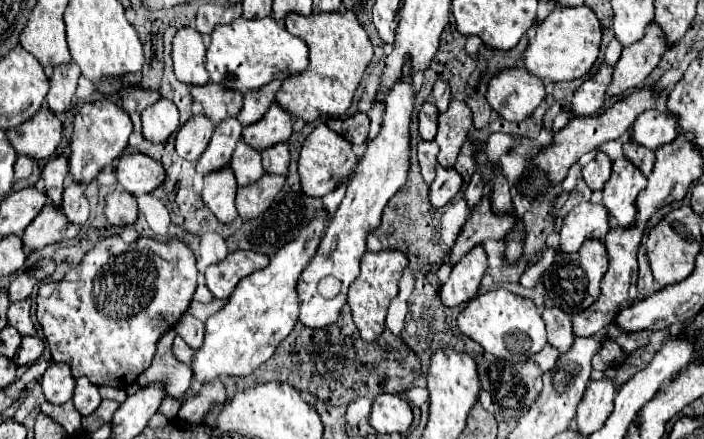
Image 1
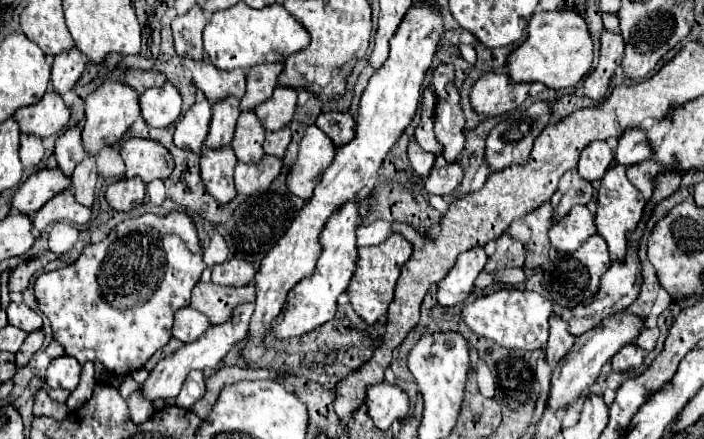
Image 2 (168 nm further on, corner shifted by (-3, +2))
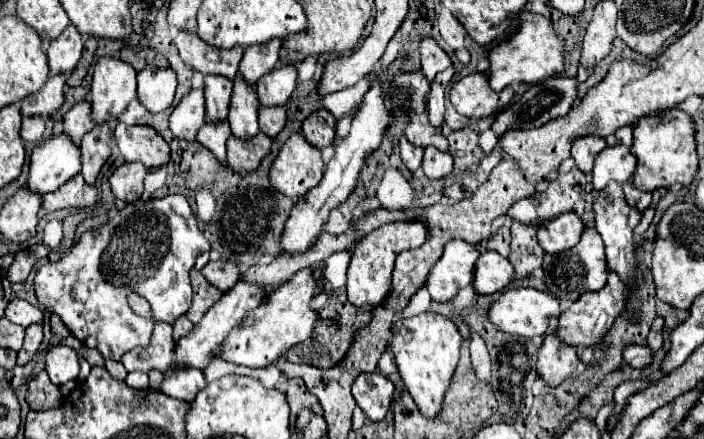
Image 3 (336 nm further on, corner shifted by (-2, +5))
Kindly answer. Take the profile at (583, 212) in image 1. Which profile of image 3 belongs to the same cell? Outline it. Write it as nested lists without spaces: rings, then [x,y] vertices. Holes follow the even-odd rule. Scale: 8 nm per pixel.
[[[569,210],[543,224],[539,228],[537,238],[541,248],[545,248],[549,254],[555,254],[573,248],[579,242],[583,230],[585,230],[583,220],[573,210]]]

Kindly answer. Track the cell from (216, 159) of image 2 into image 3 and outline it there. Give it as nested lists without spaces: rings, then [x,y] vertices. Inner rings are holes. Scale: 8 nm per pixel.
[[[221,122],[221,126],[203,126],[203,130],[199,130],[197,134],[197,142],[201,142],[201,146],[205,146],[207,150],[213,152],[213,156],[223,164],[227,166],[227,160],[225,160],[225,144],[231,136],[231,130],[229,130],[229,122]]]

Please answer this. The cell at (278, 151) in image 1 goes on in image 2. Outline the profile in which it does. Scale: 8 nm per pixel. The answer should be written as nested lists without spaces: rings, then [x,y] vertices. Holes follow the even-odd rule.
[[[290,127],[286,129],[278,129],[274,133],[266,133],[266,141],[264,141],[264,151],[268,155],[276,155],[276,157],[284,157],[284,151],[290,143]]]

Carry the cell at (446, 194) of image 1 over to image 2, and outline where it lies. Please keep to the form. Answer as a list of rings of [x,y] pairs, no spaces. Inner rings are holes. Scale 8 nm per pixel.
[[[438,155],[424,187],[432,195],[448,197],[456,191],[460,181],[462,181],[462,167],[458,163],[446,163],[446,159],[442,155]]]

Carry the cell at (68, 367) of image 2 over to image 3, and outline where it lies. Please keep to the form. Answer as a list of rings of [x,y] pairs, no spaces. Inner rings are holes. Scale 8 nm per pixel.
[[[65,344],[53,346],[45,356],[45,370],[53,384],[65,384],[75,380],[79,374],[79,358],[77,352]]]

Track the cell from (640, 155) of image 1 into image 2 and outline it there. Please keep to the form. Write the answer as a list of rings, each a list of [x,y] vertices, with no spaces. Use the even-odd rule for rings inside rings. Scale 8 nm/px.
[[[648,159],[648,161],[644,161],[644,163],[638,163],[638,165],[630,167],[630,169],[626,171],[626,177],[628,177],[628,181],[642,193],[642,197],[646,197],[646,201],[650,201],[652,191],[654,191],[652,185],[654,185],[654,179],[656,179],[658,173],[660,173],[658,165],[654,165],[654,161]]]

